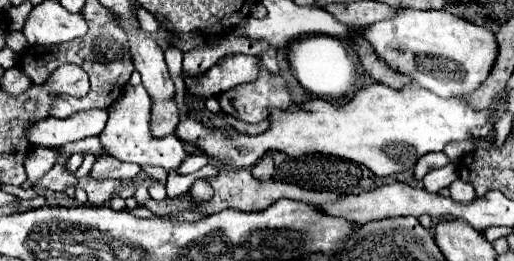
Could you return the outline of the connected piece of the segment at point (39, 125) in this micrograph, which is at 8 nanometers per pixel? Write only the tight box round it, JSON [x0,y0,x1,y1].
[27,110,107,146]

